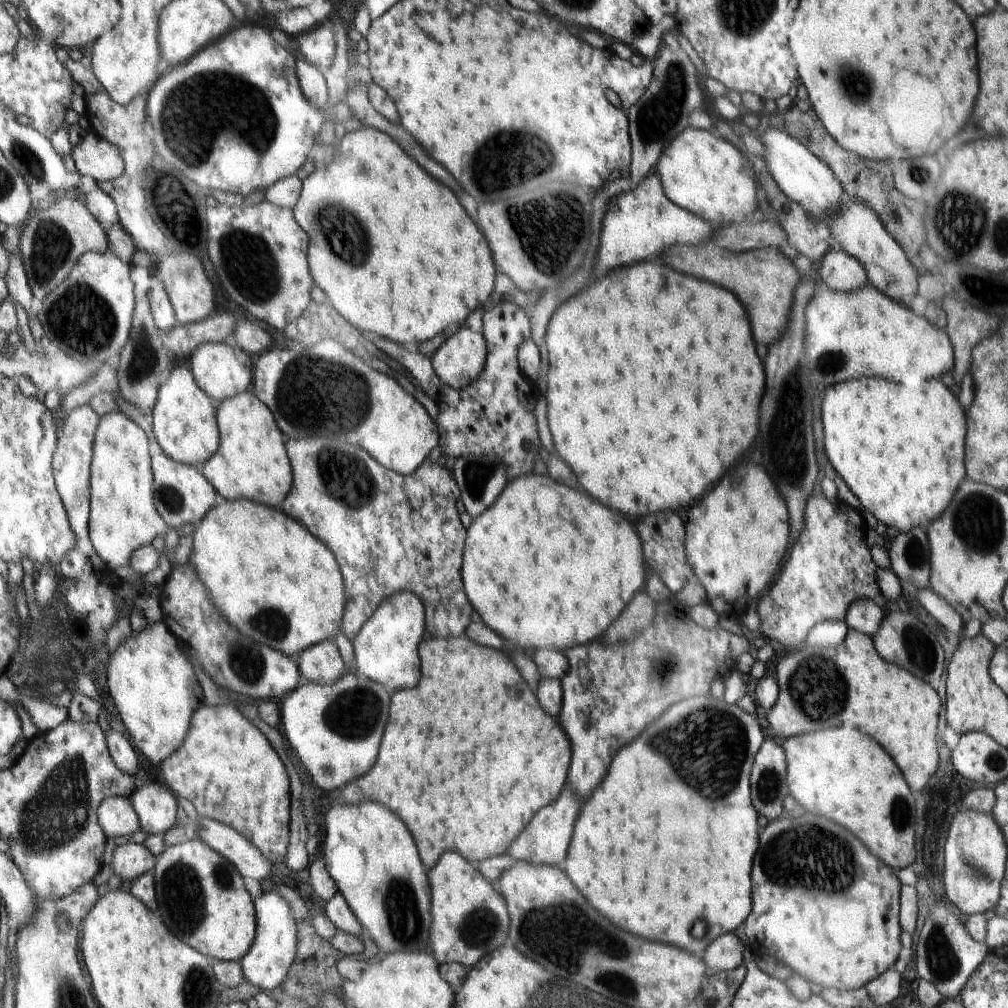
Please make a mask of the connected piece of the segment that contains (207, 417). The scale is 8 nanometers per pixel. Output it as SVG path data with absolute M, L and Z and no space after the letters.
M171 366L170 376L158 387L151 415L158 450L176 462L202 466L218 450L220 437L216 412L208 400L208 394L198 386L192 370L184 366Z

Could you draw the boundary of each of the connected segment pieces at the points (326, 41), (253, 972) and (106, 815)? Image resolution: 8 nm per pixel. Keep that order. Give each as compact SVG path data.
M318 24L297 37L296 48L302 59L324 74L335 61L334 50L337 50L337 42L334 42L334 37L332 30L322 28L321 24Z
M264 892L258 898L257 934L252 948L240 964L245 980L259 986L261 990L274 990L278 986L286 986L291 964L297 955L297 926L289 904L274 892Z
M114 795L114 798L105 798L101 809L97 810L97 819L101 822L102 830L111 839L118 836L132 837L141 827L131 799L125 796Z

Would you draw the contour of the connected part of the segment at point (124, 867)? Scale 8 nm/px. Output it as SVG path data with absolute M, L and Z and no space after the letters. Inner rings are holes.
M129 841L122 846L116 846L110 865L116 876L132 883L138 877L152 871L154 858L143 843L137 844Z

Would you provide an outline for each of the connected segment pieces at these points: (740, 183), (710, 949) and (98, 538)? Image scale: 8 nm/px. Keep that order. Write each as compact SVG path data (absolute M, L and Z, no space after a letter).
M686 127L666 148L654 169L659 174L662 190L676 205L714 226L737 223L757 209L756 186L744 168L742 152L732 143L723 140L715 131Z
M735 931L722 934L711 942L700 955L710 971L731 971L743 963L746 952Z
M122 410L101 416L97 429L98 438L93 440L94 482L89 482L90 494L94 494L94 498L90 499L89 537L105 566L114 570L129 564L134 552L144 544L150 544L158 534L166 535L170 526L154 510L146 430Z

